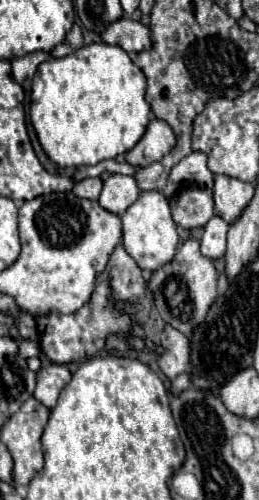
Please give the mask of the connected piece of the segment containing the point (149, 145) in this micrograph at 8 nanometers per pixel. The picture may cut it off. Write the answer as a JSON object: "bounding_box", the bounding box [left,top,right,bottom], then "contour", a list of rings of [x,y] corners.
{"bounding_box":[125,118,175,168],"contour":[[[153,118],[143,138],[135,144],[135,148],[131,148],[125,154],[125,160],[133,166],[143,168],[161,160],[167,152],[171,152],[173,146],[175,146],[175,134],[169,128],[169,124],[165,124],[165,120]]]}

